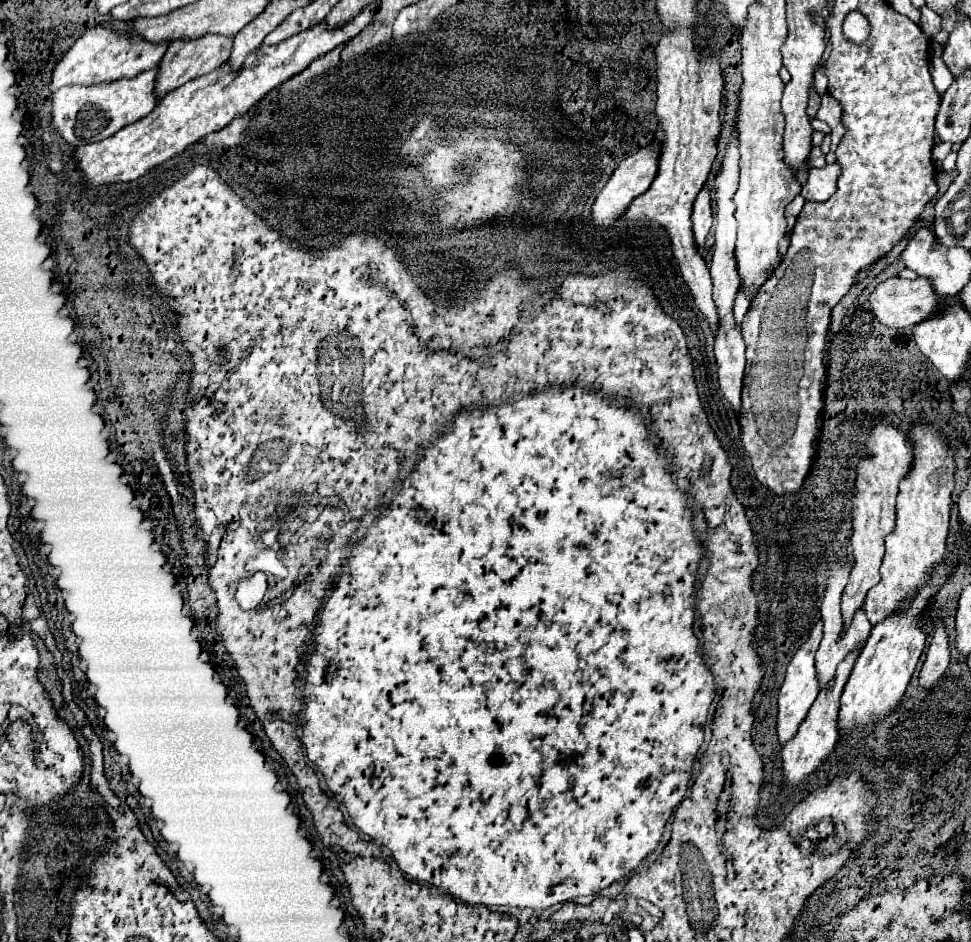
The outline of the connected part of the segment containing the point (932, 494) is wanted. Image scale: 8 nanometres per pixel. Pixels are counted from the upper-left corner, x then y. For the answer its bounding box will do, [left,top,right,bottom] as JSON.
[863,426,953,626]

